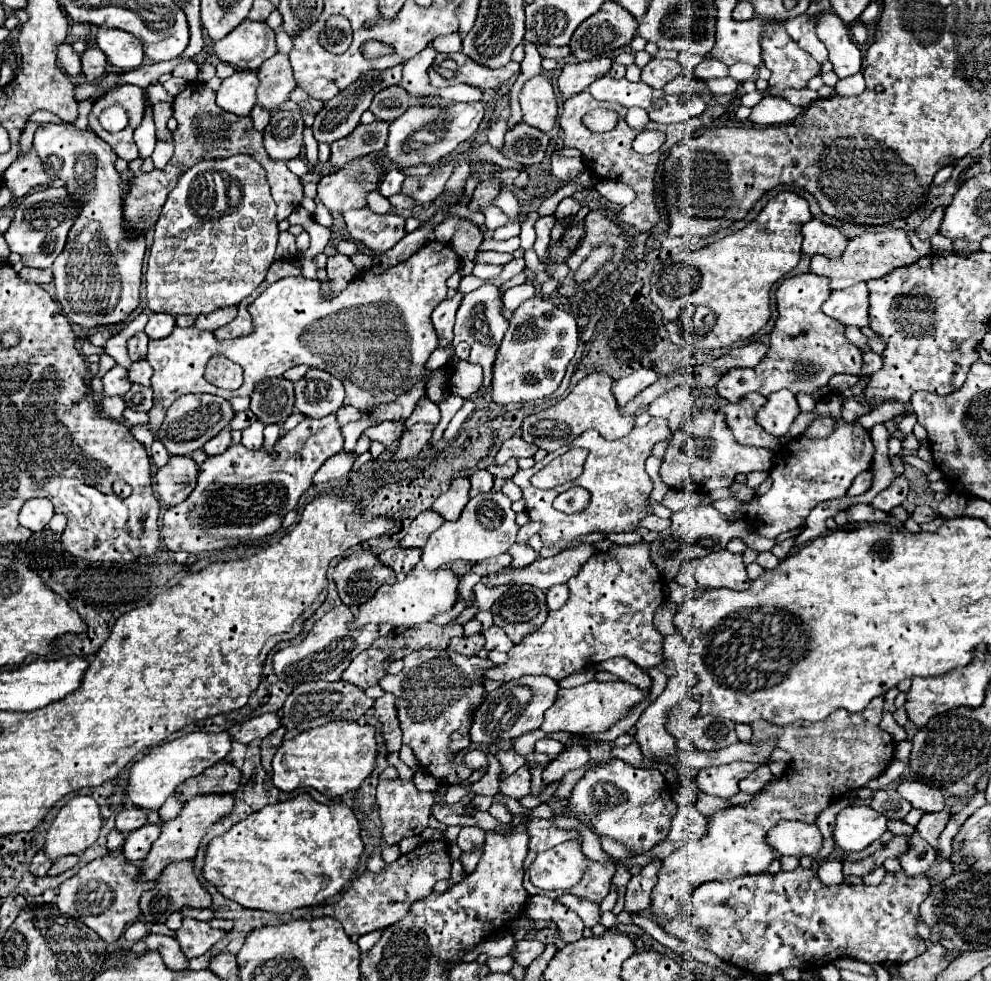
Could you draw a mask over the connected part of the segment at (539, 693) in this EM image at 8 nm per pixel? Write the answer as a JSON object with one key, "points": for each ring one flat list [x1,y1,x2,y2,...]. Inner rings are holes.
{"points":[[541,675,541,677,521,677,517,681,503,683,499,689,485,695,485,701,475,711,475,721,471,725,471,741,475,743,497,743,501,739,515,739,527,731,541,727,543,713,555,703,559,685,557,681]]}

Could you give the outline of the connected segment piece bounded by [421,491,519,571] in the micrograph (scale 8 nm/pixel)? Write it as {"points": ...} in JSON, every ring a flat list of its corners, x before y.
{"points":[[489,491,475,495,463,509,461,517,457,521,445,521,437,531,433,531,423,545,421,563,425,569,435,571,451,561,463,559,463,561,483,561,495,555,505,553,513,543,515,535,519,531,519,525,515,523,515,511,511,509,511,501,501,491]]}

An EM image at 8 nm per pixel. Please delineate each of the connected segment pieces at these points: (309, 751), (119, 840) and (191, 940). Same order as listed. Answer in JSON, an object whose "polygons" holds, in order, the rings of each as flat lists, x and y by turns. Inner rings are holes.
{"polygons":[[[333,721,323,727,315,727,299,733,297,737,283,741,273,757,273,783,281,791,293,789,317,789,327,797,359,789,361,783,373,773,377,765,377,741,373,725,359,725,351,721]],[[113,829,107,835,107,849,109,851,121,851,123,843,125,843,125,833,117,833,117,829]],[[191,917,183,919,181,929,177,931,177,941,181,945,181,951,187,959,205,955,217,941,221,941,227,933,221,929,213,929,205,921,197,921]]]}

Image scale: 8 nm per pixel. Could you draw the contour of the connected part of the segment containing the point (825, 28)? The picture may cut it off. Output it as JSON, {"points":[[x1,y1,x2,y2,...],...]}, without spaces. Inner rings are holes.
{"points":[[821,9,817,13,815,31,829,51,829,61,833,63,833,71,841,79,861,71,861,51,851,39,849,27,831,9]]}

